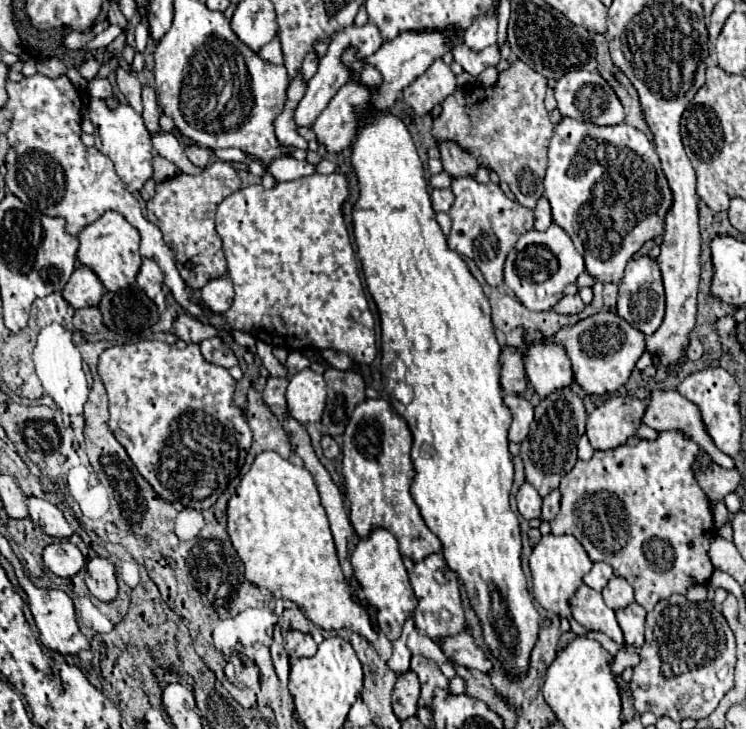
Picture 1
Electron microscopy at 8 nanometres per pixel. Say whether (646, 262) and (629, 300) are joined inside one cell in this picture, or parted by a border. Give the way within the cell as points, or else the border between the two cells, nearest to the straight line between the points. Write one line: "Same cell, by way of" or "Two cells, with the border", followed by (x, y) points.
Same cell, by way of (625, 292)

